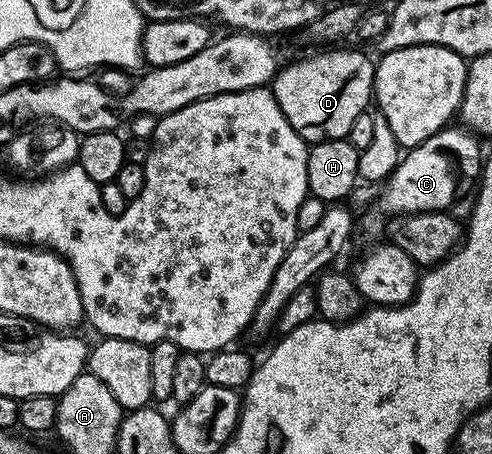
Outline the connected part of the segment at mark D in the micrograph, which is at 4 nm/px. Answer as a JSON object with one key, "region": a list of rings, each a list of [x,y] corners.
{"region":[[[346,47],[318,51],[315,57],[306,57],[287,69],[285,66],[274,75],[272,92],[280,111],[284,111],[288,123],[307,143],[349,138],[352,123],[367,112],[366,104],[371,104],[375,62],[354,49],[342,48]]]}

